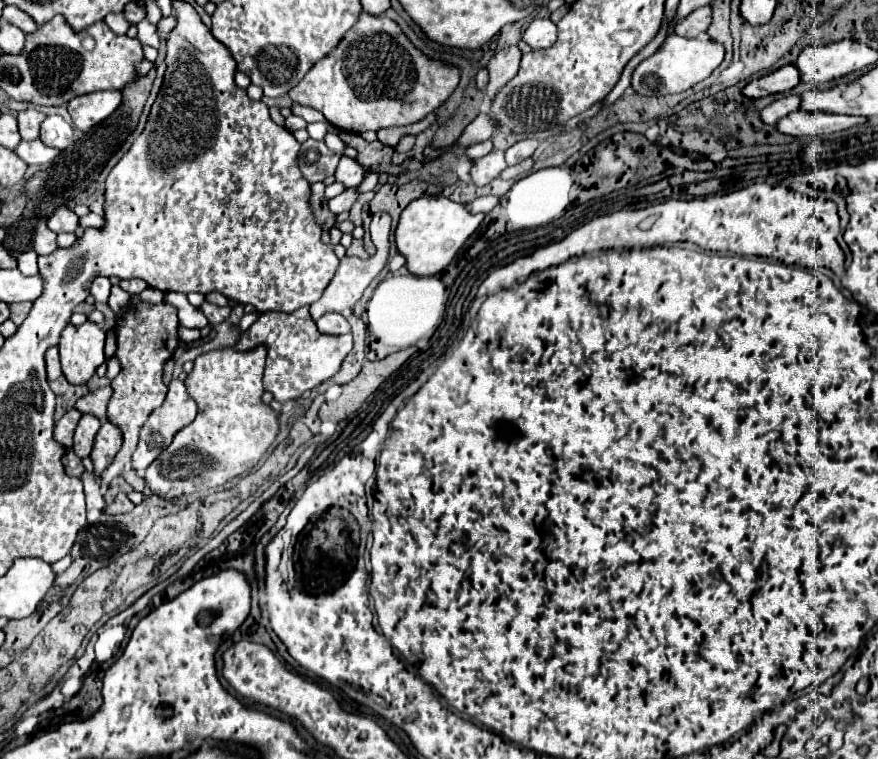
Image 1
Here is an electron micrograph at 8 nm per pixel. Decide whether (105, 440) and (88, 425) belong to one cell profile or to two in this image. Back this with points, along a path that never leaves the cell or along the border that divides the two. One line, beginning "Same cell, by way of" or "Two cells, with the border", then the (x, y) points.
Two cells, with the border (90, 457), (91, 452), (93, 451), (95, 436), (97, 435), (99, 428), (102, 426), (102, 421)

